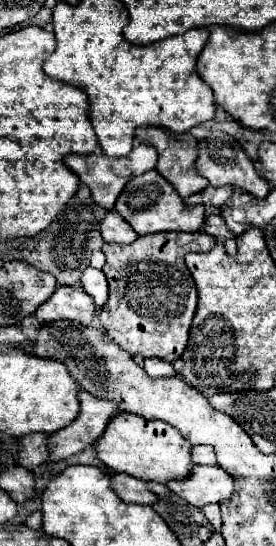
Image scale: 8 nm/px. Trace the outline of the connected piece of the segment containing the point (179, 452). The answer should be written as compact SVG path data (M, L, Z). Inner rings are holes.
M118 412L112 416L106 432L96 440L96 456L102 464L106 464L112 472L130 474L138 480L152 480L168 484L170 480L184 480L186 472L194 464L190 464L190 448L192 444L182 438L182 434L168 426L166 422L144 420L142 416Z

